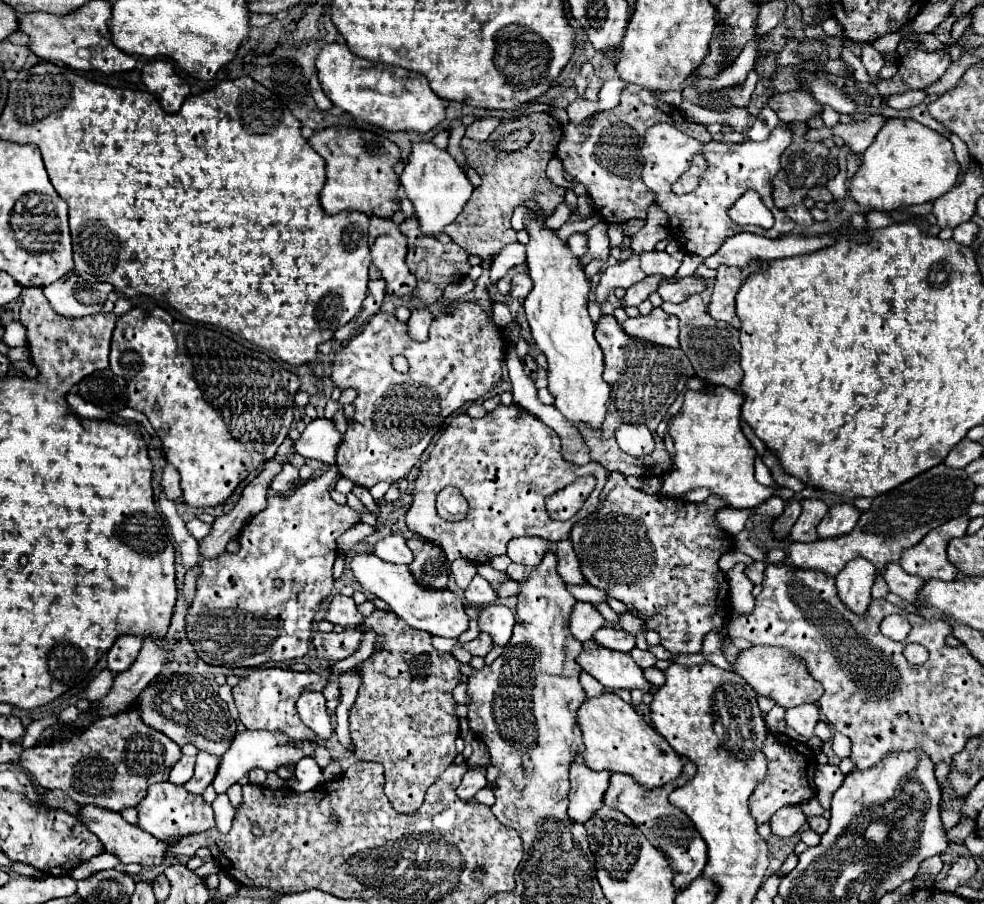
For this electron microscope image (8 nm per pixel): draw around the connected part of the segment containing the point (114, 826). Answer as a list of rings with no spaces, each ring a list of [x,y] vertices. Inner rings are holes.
[[[81,805],[77,811],[77,819],[79,823],[91,831],[93,835],[99,837],[99,841],[105,845],[107,851],[119,855],[121,863],[129,865],[129,863],[141,863],[143,867],[151,867],[151,865],[159,865],[165,857],[165,843],[159,839],[153,839],[153,835],[141,831],[137,825],[127,823],[119,813],[109,811],[109,809],[101,809],[101,807],[93,807],[93,805]]]

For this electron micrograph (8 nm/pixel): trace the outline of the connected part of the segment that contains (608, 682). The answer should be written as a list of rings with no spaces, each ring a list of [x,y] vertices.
[[[587,641],[577,657],[577,663],[605,689],[655,691],[655,687],[645,679],[643,669],[631,659],[629,653],[609,651],[605,647],[597,647],[593,641]]]

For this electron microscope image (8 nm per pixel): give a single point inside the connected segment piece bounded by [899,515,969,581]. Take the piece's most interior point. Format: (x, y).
(928, 559)

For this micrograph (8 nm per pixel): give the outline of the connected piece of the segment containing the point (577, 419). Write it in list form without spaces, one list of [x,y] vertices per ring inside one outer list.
[[[529,219],[525,221],[525,229],[531,235],[527,243],[527,265],[529,265],[529,277],[533,279],[533,289],[525,299],[525,315],[531,327],[535,347],[547,357],[547,365],[549,365],[547,389],[555,397],[553,405],[571,425],[579,427],[583,423],[593,431],[601,431],[603,419],[609,409],[607,403],[611,401],[611,385],[603,381],[603,369],[605,369],[603,351],[595,343],[595,337],[593,337],[595,323],[587,313],[587,297],[589,297],[591,281],[585,277],[583,267],[579,267],[579,259],[569,249],[565,249],[565,241],[559,241],[551,229],[543,227],[541,221]]]

